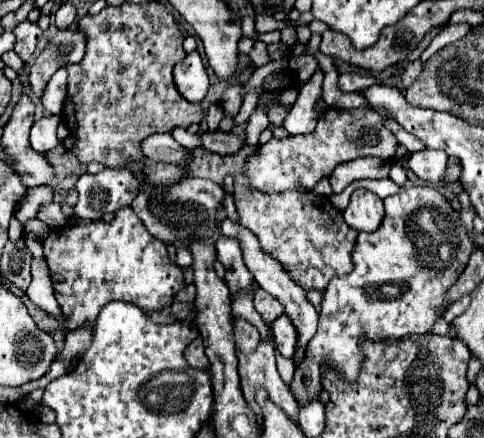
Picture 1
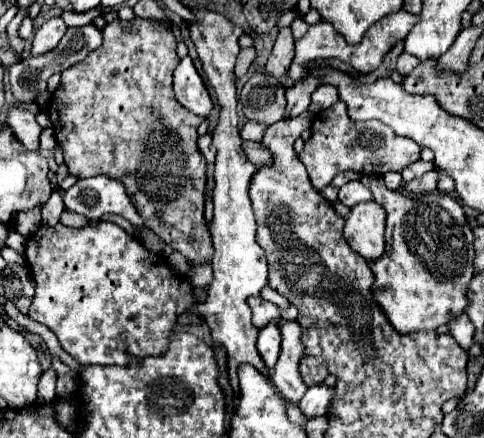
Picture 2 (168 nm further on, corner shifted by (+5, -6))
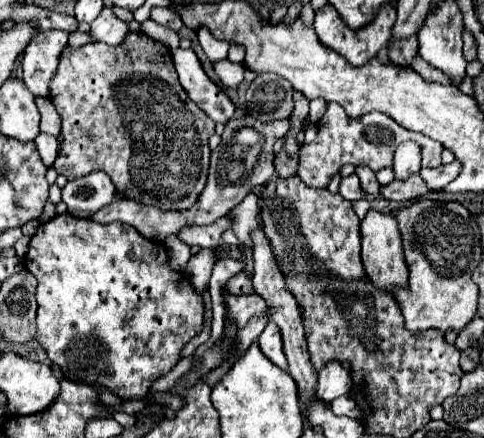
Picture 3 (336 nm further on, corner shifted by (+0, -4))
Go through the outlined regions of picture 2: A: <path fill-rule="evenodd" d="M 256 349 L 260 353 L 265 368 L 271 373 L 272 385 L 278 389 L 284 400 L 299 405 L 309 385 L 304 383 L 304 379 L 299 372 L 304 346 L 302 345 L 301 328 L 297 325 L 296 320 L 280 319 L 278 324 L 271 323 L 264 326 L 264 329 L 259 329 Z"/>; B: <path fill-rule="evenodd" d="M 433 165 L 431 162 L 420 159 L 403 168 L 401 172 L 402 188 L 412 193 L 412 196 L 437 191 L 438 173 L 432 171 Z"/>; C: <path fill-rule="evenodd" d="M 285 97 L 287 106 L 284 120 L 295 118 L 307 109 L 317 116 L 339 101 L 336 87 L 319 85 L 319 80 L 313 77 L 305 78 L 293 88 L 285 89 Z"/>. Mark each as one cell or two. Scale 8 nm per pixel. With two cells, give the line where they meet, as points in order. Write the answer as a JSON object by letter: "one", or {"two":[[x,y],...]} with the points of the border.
{"A":{"two":[[278,324],[281,338],[280,348],[271,372]]},"B":{"two":[[431,171],[426,171],[403,183]]},"C":{"two":[[318,84],[310,95],[308,108]]}}

